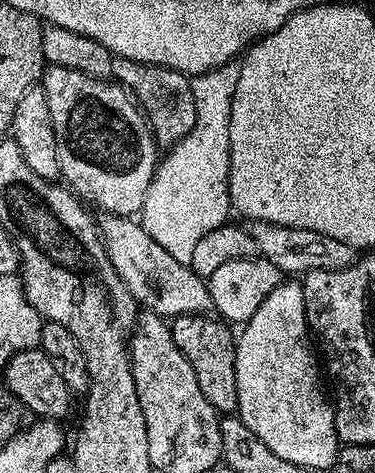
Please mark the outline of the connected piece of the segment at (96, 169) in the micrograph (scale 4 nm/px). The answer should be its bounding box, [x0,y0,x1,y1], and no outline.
[41,67,157,217]

